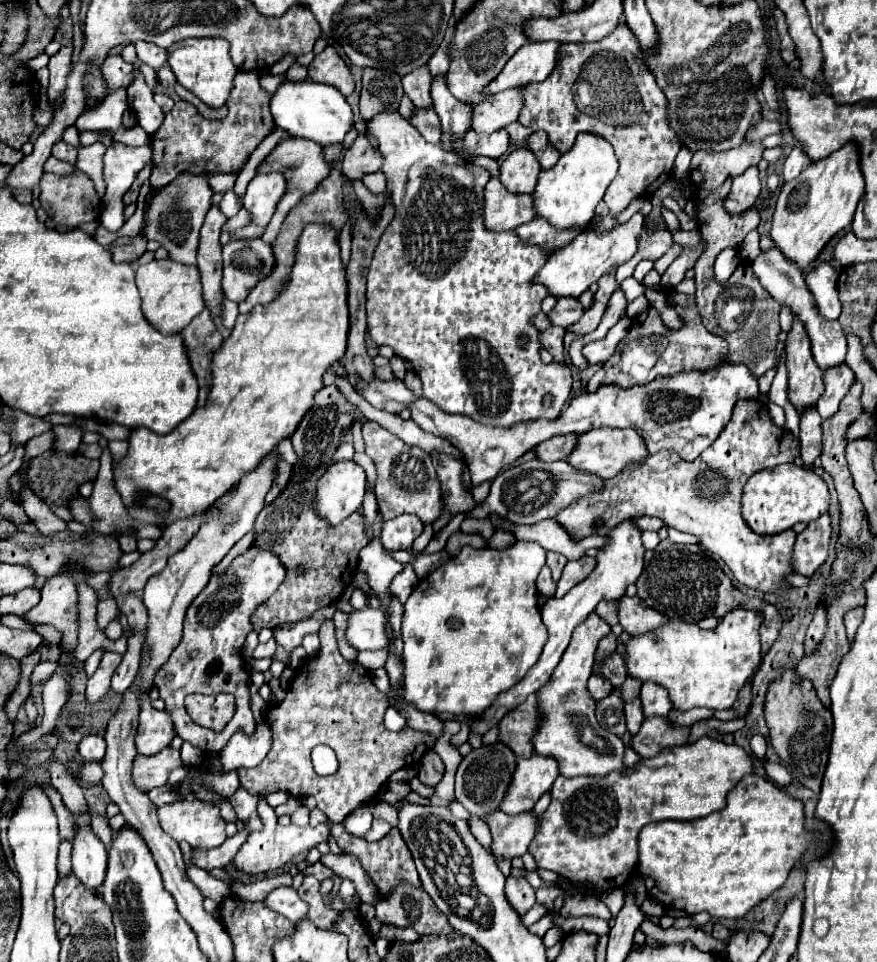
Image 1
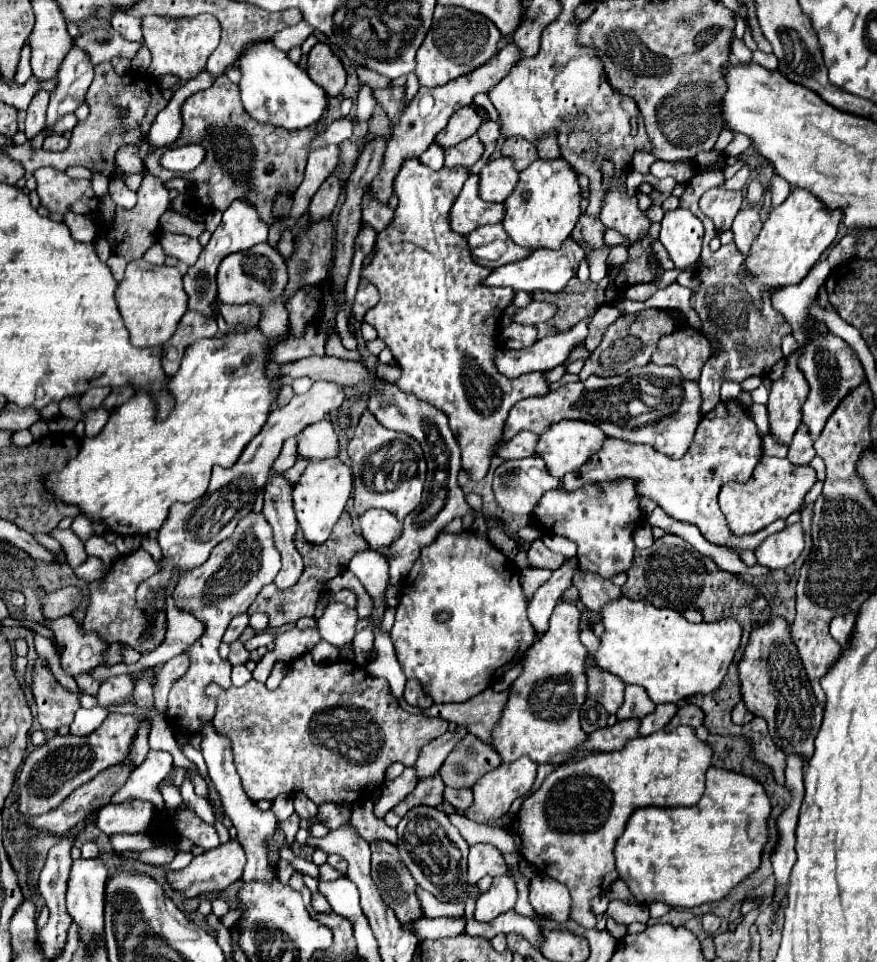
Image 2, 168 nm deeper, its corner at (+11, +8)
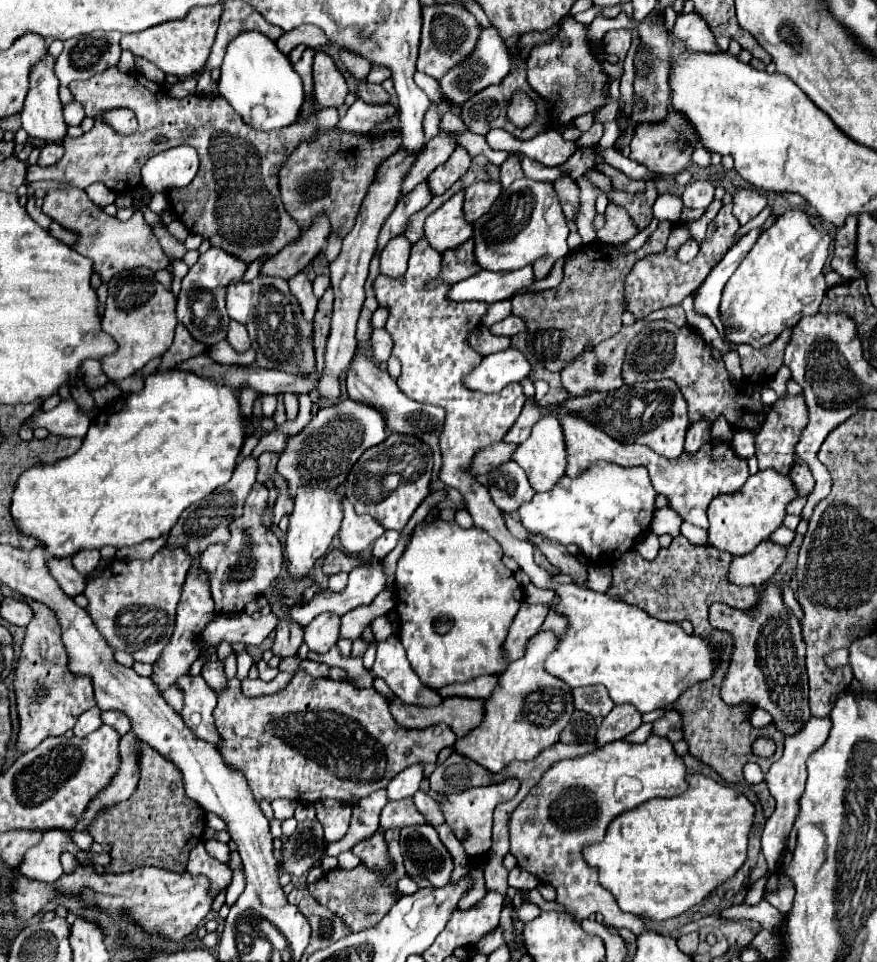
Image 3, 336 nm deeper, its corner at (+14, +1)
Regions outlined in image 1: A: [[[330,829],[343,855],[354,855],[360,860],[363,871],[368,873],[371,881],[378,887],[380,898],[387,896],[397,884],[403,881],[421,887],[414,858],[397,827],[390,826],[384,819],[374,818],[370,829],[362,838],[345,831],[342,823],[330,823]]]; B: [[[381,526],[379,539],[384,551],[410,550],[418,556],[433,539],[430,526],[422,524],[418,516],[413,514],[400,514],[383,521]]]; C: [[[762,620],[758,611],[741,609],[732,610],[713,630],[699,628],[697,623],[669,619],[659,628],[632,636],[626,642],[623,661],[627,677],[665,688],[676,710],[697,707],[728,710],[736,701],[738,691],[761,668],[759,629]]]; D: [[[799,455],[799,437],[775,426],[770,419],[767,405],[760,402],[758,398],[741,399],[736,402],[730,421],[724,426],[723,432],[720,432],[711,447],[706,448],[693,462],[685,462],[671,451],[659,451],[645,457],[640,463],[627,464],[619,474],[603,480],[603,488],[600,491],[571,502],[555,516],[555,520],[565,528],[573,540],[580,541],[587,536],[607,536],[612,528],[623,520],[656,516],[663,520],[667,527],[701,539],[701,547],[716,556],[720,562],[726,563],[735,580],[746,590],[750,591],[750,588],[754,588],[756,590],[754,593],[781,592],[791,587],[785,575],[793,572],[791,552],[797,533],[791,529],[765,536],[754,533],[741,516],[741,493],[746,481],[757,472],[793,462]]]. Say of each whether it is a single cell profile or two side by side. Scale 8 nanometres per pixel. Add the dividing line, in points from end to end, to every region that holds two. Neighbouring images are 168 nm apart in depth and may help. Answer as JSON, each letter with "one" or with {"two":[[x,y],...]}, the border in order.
{"A":{"two":[[393,827],[375,841],[368,841],[362,838]]},"B":{"two":[[425,525],[421,534],[411,544],[410,549]]},"C":"one","D":"one"}

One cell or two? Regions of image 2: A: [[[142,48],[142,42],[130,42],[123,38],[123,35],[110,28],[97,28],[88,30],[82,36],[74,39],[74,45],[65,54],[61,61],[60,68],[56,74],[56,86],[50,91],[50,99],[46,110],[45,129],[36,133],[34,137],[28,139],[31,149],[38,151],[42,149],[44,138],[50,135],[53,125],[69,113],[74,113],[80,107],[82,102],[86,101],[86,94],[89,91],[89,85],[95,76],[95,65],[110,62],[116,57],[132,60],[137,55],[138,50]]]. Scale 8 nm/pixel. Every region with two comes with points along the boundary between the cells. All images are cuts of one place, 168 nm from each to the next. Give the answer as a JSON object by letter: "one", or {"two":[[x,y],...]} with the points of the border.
{"A":{"two":[[74,45],[80,47],[94,65]]}}

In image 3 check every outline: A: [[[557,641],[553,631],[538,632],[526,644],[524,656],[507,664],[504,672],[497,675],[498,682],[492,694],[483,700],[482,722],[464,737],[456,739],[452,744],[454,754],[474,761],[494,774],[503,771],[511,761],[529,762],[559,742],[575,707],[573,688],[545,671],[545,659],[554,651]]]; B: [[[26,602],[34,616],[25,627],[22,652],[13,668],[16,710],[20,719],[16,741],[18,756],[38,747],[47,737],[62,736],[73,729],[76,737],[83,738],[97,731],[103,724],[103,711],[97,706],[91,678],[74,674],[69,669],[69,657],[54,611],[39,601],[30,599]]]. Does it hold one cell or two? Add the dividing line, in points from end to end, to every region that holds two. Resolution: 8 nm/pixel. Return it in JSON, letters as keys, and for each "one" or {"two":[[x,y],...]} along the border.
{"A":"one","B":{"two":[[96,706],[87,708],[75,721],[73,728]]}}

